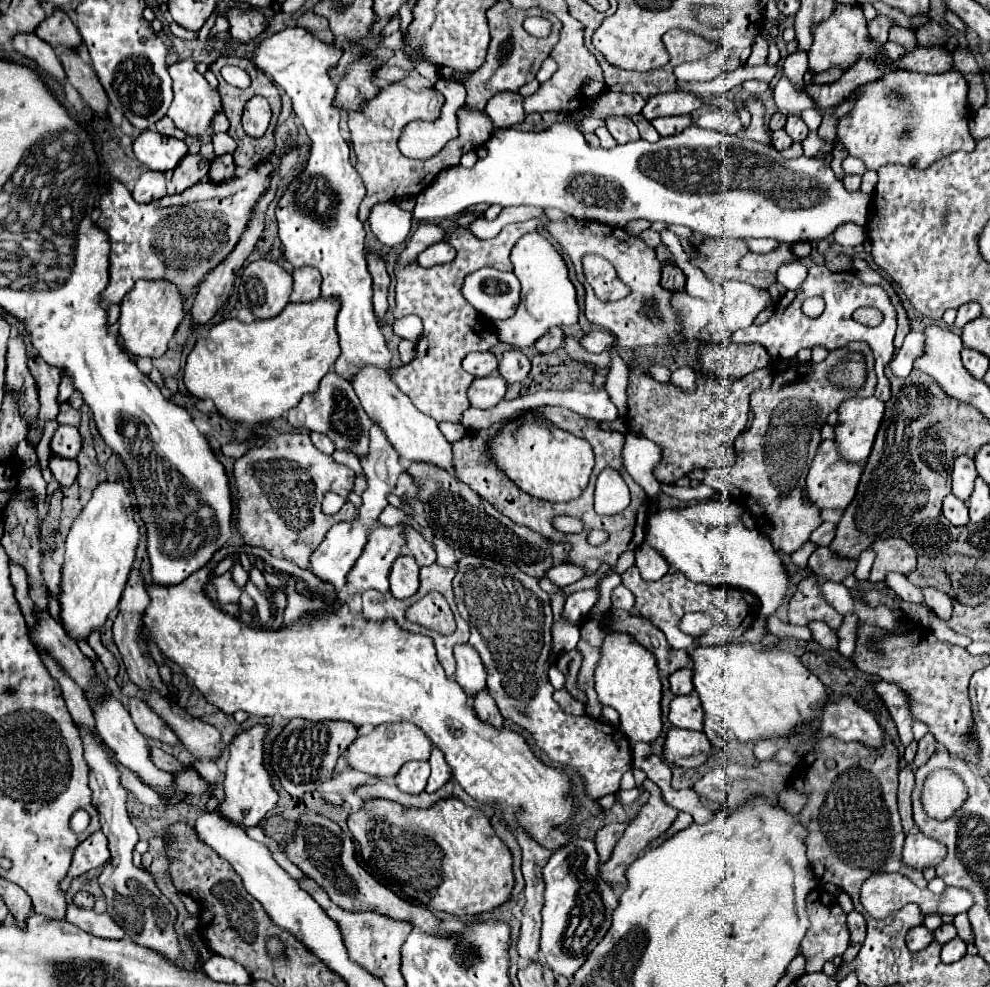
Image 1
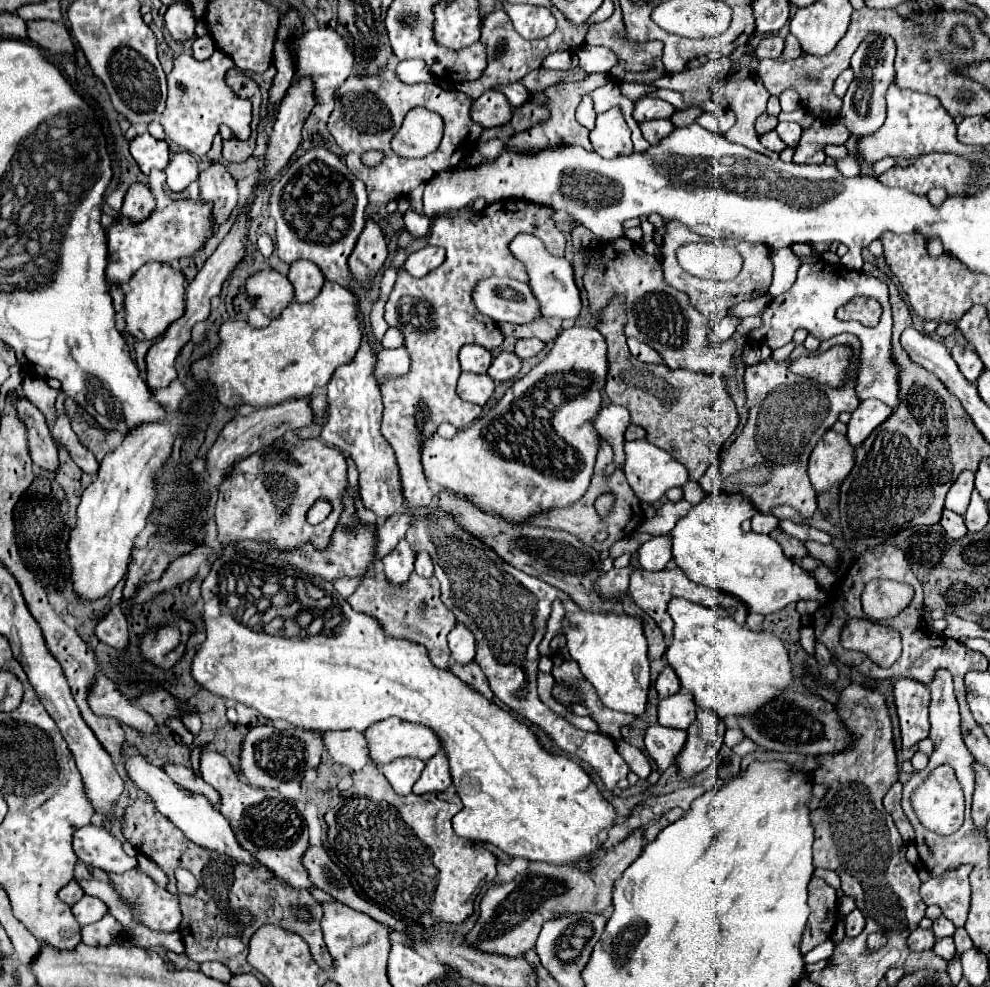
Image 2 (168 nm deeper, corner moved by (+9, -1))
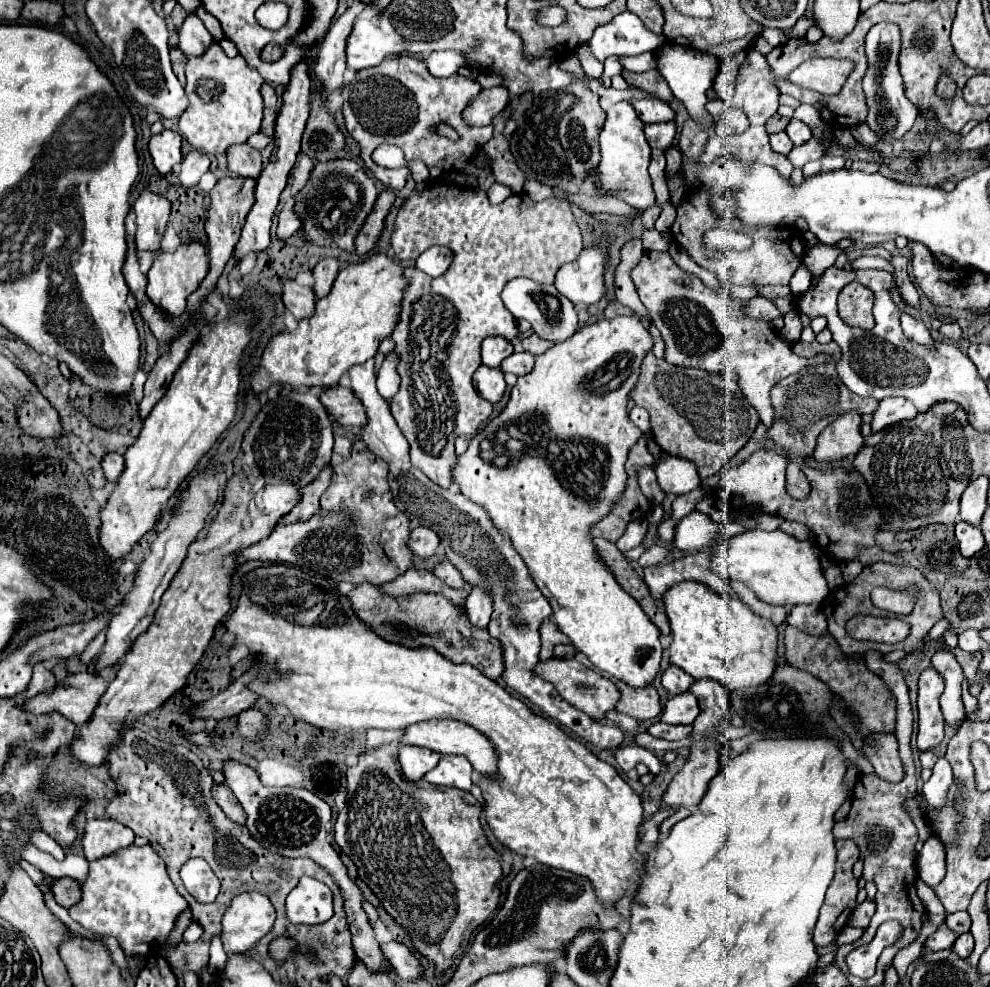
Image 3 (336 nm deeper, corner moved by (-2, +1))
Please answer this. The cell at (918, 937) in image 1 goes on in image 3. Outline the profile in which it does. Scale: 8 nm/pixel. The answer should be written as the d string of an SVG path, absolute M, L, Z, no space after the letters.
M940 926L928 940L926 940L926 946L930 950L946 950L946 948L952 948L952 944L956 942L956 934L952 930L948 930L946 926Z

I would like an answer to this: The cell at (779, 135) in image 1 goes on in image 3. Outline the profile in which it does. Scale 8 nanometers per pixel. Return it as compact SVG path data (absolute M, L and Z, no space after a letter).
M778 132L778 134L772 134L772 136L770 136L770 146L772 146L774 152L786 156L786 154L792 150L794 144L790 142L790 138L788 138L786 132Z

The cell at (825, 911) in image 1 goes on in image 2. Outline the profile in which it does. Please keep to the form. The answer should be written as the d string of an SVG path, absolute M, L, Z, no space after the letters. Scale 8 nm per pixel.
M813 876L813 880L809 882L809 900L807 900L807 904L811 908L811 914L809 914L807 928L803 932L801 954L807 954L809 950L819 946L821 942L829 940L831 930L835 928L835 924L839 920L835 888L831 888L829 884L825 884L817 876Z

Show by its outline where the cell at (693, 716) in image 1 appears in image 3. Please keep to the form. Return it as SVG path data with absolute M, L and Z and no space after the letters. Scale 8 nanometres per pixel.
M684 692L666 700L664 710L660 714L660 722L664 724L692 724L698 716L698 700L692 692Z

